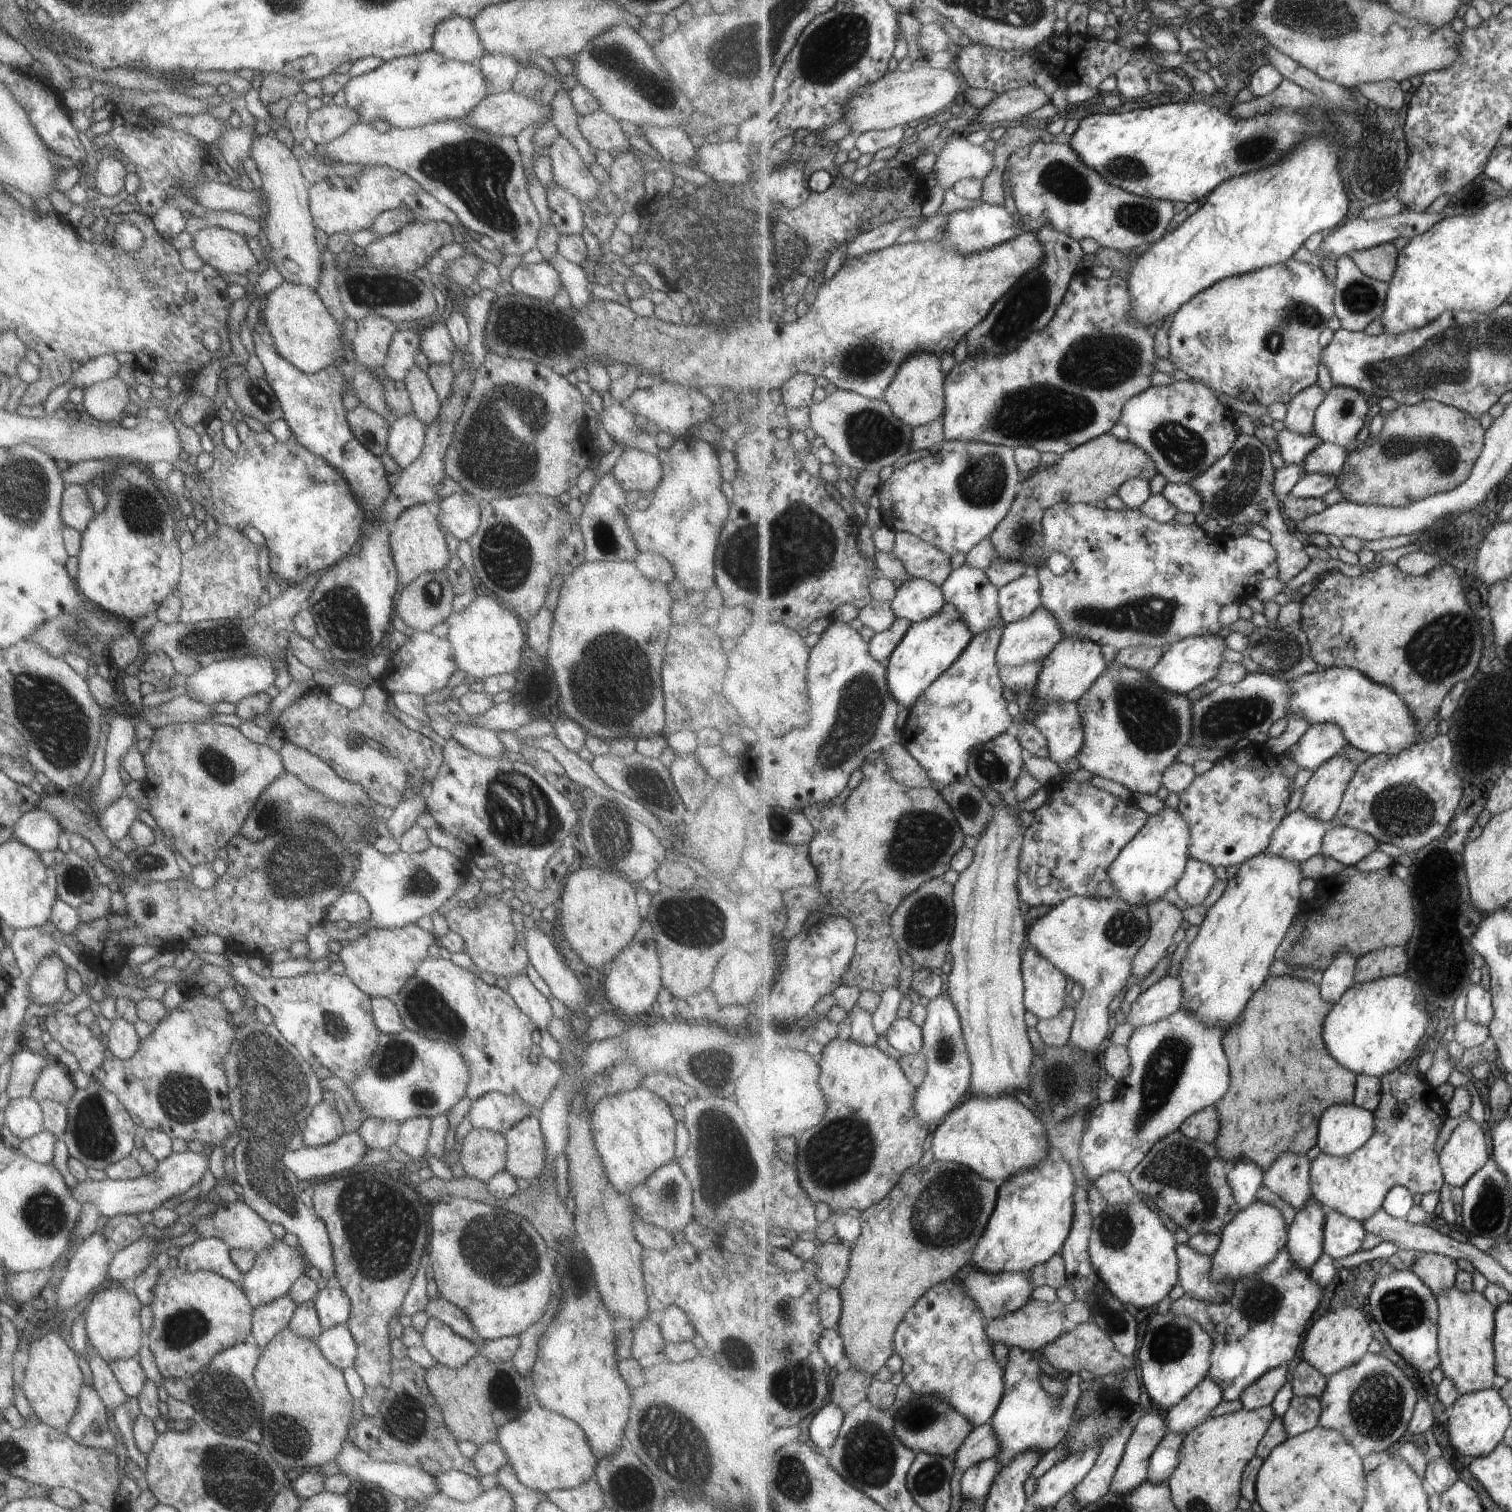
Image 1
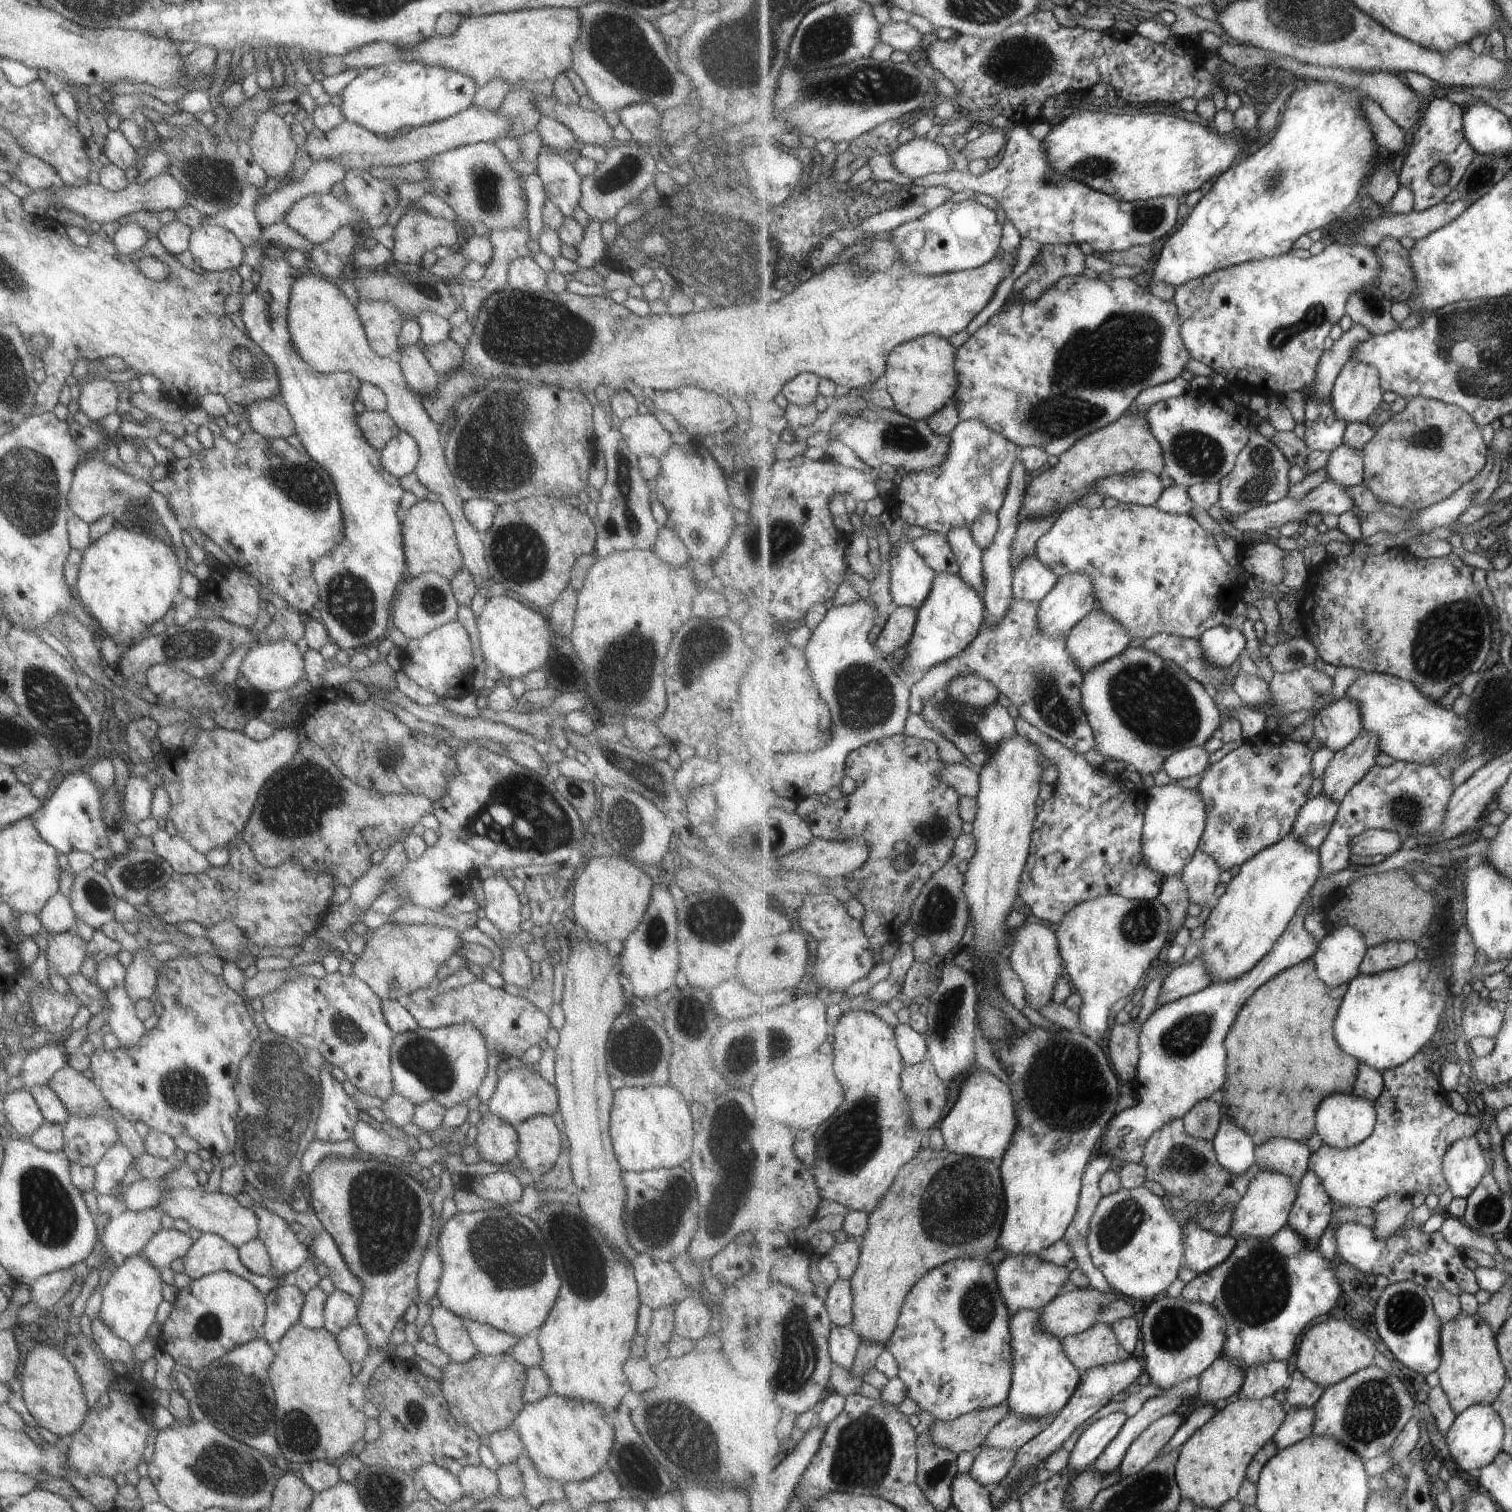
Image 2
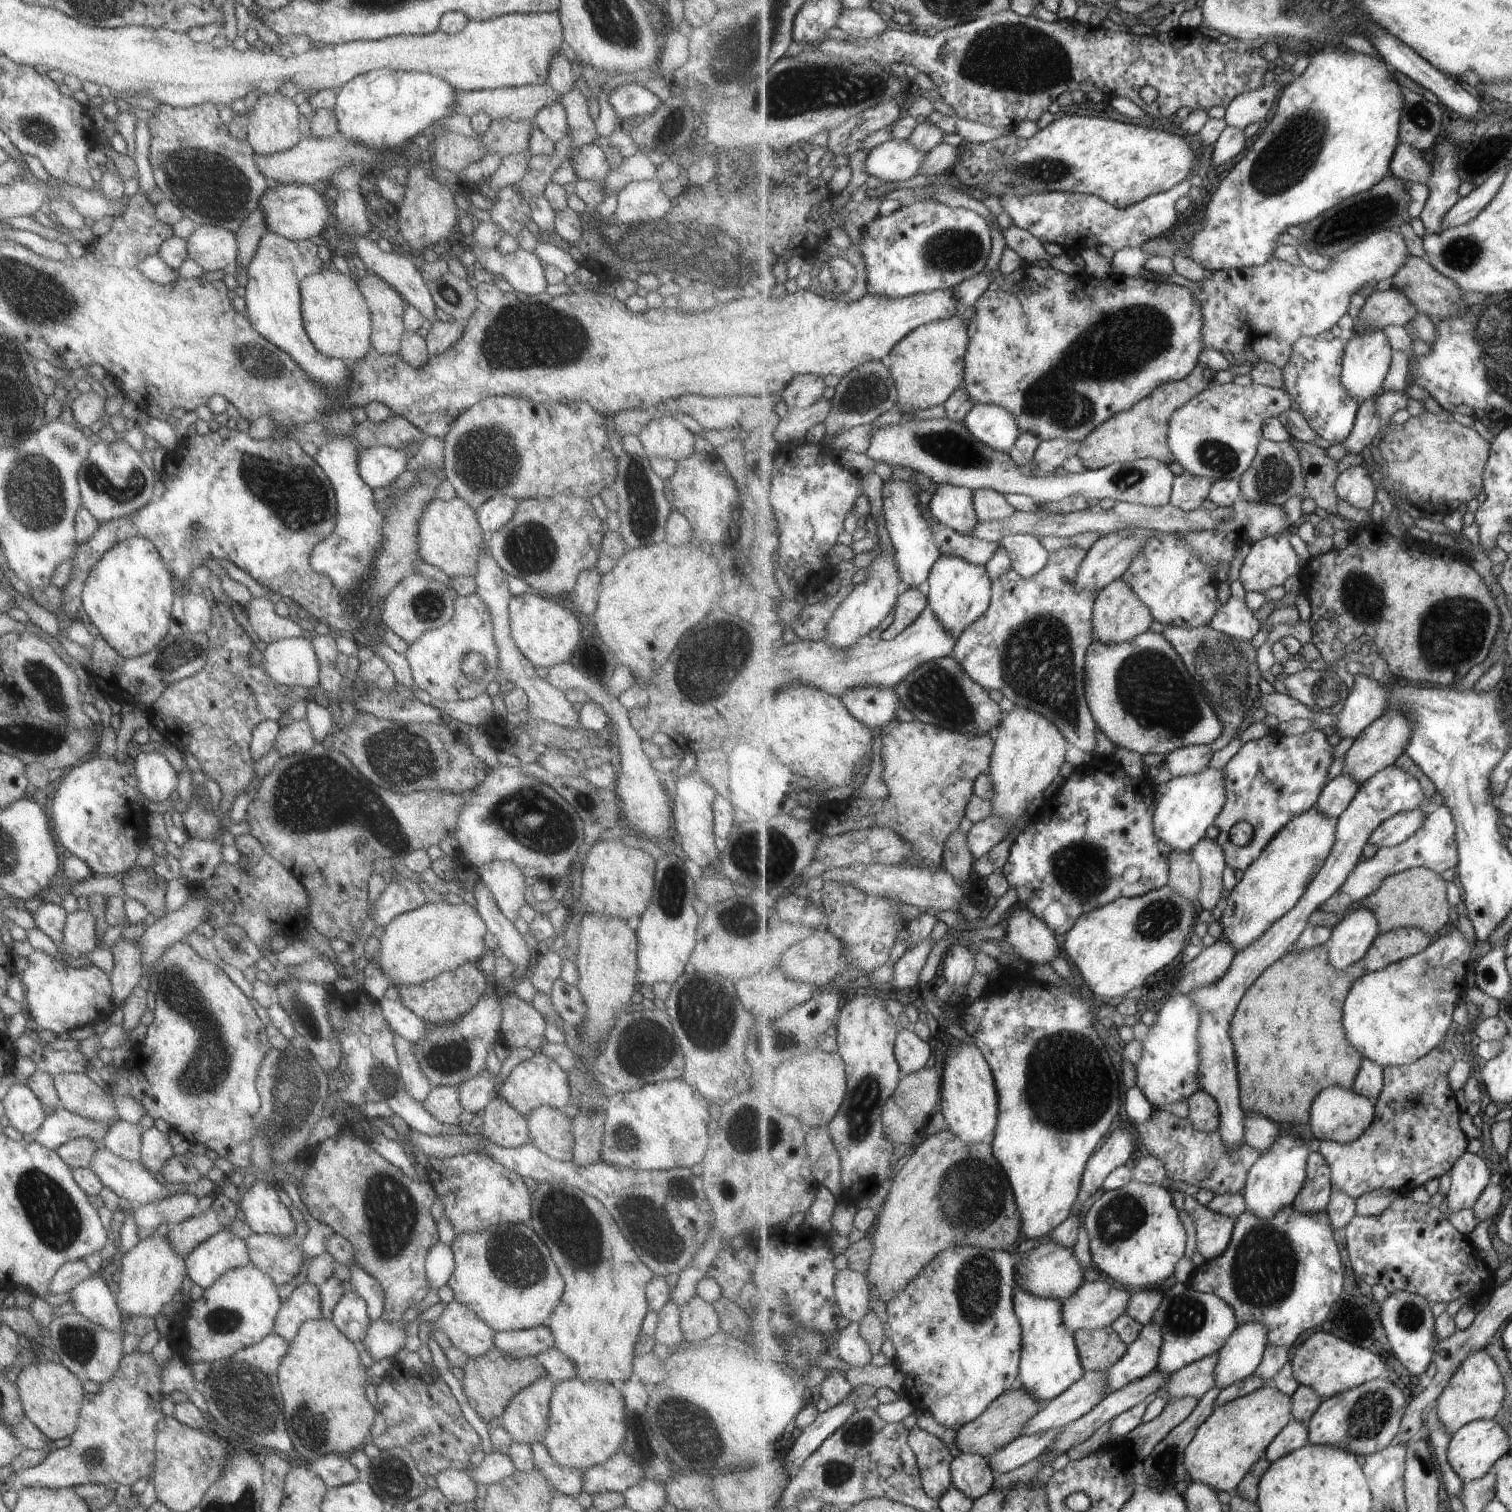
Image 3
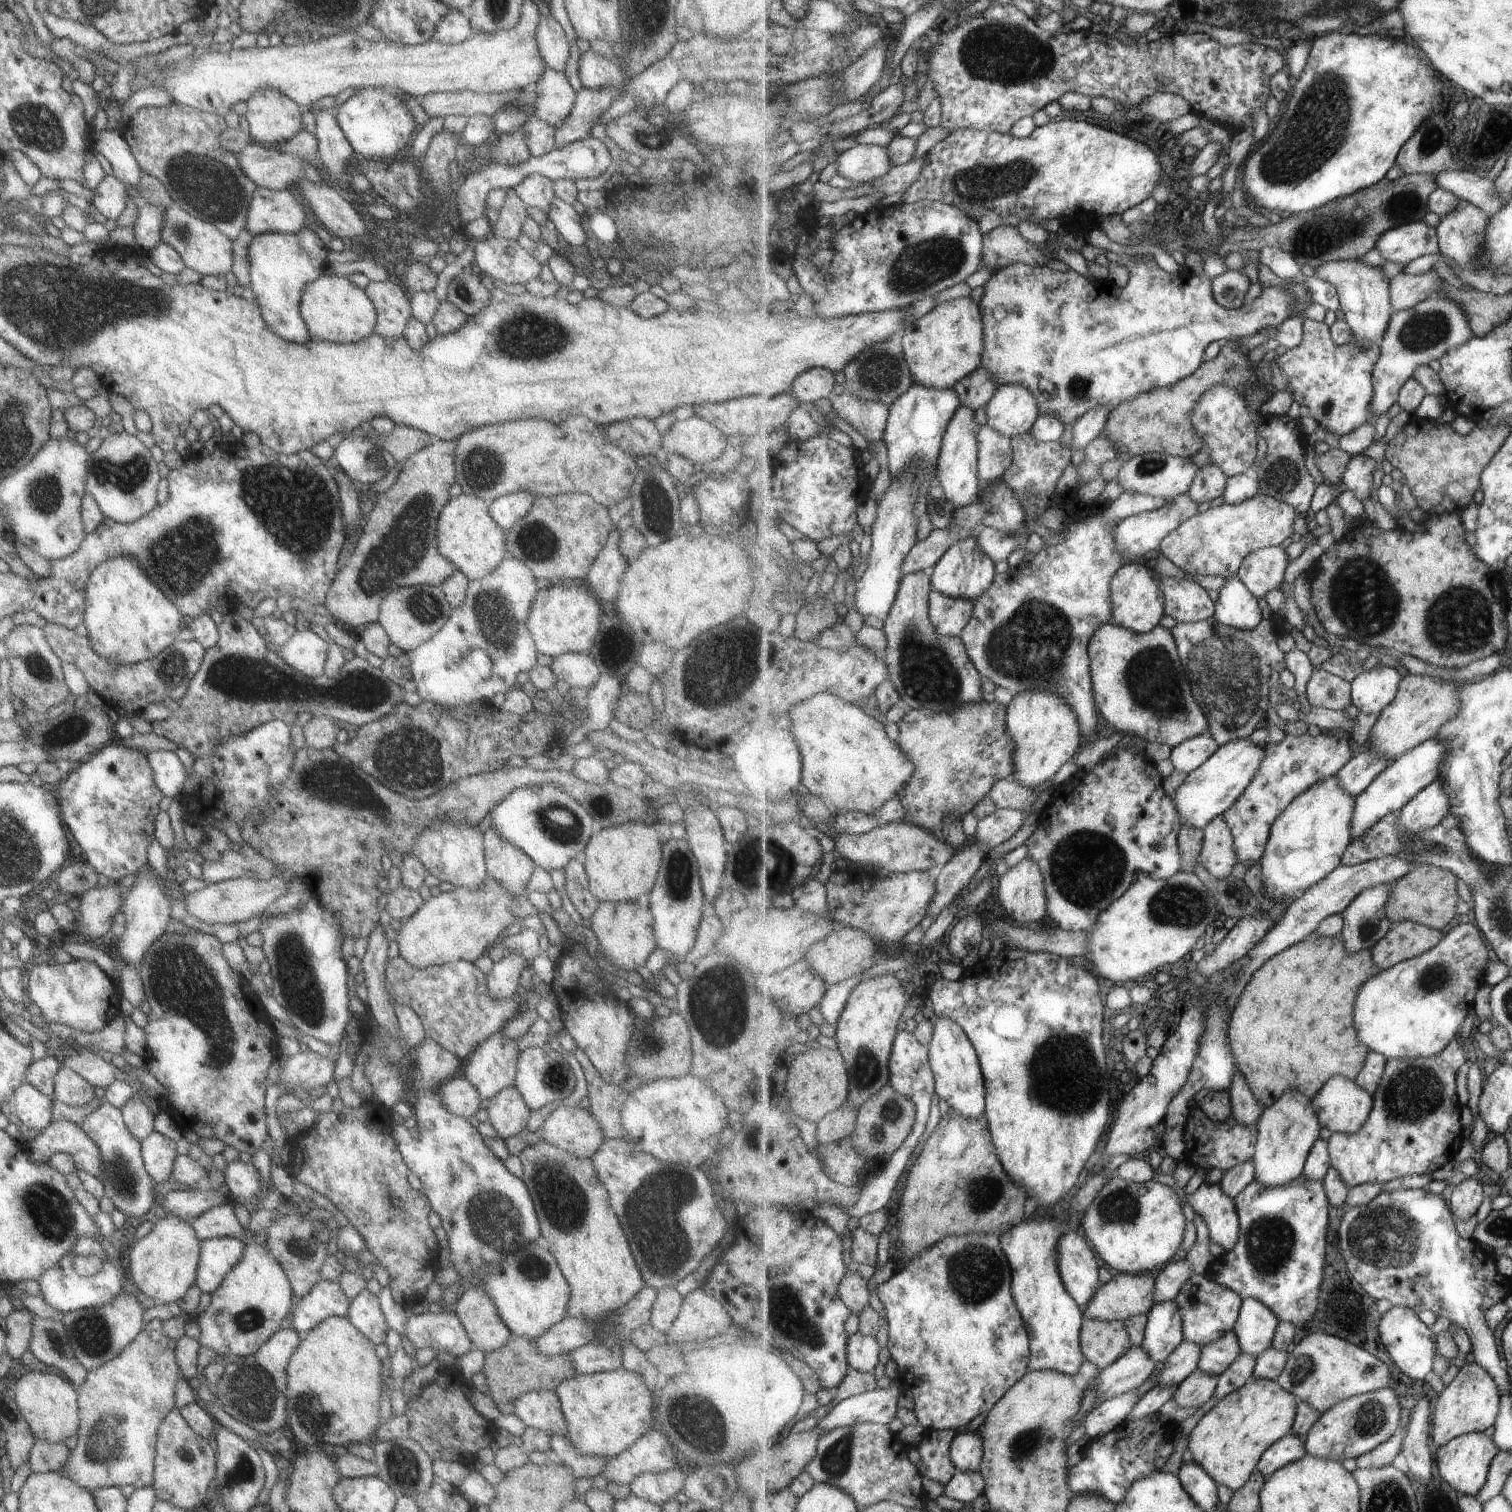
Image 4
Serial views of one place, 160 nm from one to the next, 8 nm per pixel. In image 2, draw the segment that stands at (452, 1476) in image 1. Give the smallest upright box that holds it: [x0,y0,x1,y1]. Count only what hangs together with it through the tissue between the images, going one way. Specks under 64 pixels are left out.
[456,1463,497,1502]

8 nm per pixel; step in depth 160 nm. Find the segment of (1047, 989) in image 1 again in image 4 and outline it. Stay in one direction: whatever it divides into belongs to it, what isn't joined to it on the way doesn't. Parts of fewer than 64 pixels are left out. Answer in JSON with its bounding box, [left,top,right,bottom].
[997,856,1048,926]

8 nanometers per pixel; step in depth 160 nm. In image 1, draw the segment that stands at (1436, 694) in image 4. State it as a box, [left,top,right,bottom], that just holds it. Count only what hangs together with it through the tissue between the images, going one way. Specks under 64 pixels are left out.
[1300,754,1357,826]

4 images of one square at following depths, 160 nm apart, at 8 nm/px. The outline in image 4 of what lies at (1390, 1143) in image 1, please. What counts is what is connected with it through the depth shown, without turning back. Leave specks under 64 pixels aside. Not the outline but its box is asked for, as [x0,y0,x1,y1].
[1328,1039,1474,1186]

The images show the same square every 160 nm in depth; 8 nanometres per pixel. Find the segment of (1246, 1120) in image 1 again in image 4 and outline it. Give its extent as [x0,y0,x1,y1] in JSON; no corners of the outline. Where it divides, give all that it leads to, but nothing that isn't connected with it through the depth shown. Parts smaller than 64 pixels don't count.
[1228,931,1382,1107]

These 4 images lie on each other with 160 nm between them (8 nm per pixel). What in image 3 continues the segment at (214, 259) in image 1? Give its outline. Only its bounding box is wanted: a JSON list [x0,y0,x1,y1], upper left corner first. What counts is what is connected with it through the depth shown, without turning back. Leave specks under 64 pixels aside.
[184,225,237,271]

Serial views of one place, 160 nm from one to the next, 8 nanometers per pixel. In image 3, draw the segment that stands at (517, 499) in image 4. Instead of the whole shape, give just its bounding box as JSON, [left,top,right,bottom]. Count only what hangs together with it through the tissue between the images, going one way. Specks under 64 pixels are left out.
[473,496,517,536]

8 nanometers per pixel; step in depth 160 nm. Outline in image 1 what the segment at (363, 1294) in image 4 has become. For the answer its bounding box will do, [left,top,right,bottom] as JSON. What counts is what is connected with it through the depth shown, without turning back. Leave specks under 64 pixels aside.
[313,1283,350,1330]

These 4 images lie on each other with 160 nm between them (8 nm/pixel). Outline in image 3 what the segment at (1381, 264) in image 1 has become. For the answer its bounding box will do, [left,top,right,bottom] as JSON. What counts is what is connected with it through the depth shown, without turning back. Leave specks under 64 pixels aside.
[1391,254,1473,320]

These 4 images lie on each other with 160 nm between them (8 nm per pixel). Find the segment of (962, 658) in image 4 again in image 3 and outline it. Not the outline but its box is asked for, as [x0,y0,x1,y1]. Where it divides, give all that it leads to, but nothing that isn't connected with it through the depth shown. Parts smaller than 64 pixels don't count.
[879,588,1006,736]

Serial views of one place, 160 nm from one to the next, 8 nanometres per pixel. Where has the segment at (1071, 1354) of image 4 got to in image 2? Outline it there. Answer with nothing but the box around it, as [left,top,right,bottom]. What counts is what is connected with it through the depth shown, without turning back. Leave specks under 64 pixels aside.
[1009,1309,1082,1418]

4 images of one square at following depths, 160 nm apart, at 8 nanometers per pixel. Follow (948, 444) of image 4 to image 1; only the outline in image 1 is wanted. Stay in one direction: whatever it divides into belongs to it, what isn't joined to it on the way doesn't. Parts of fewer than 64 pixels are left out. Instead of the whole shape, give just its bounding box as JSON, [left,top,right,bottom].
[941,562,1007,636]

